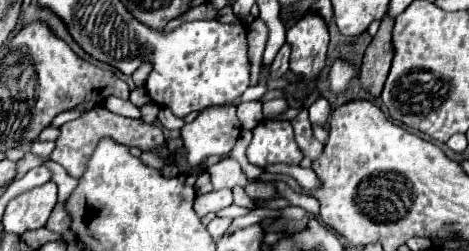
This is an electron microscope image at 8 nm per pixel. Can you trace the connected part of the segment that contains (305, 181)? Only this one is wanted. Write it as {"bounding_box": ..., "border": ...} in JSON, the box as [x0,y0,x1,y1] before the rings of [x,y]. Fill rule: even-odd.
{"bounding_box":[266,164,322,192],"border":[[[272,164],[272,166],[266,166],[268,172],[274,172],[274,174],[288,174],[292,176],[302,188],[306,188],[308,192],[314,192],[314,190],[320,190],[322,188],[322,180],[318,178],[318,174],[312,170],[312,168],[302,168],[302,166],[286,166],[286,164]]]}

